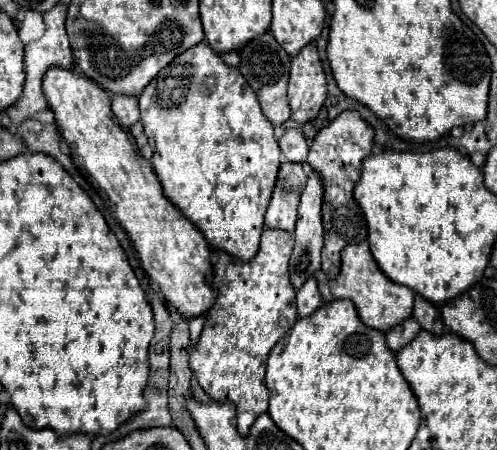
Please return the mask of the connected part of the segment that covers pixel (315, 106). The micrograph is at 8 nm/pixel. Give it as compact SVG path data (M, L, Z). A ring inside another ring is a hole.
M310 43L290 61L288 101L296 123L312 121L326 101L326 77L316 47Z

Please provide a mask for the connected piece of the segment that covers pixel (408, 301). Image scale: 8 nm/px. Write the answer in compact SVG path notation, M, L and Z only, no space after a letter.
M366 241L356 243L356 245L348 245L342 251L342 267L340 273L334 281L330 281L326 275L314 275L318 281L318 289L322 293L324 301L336 301L336 299L348 299L356 305L358 315L362 319L364 325L378 329L378 331L388 331L390 327L394 327L396 323L404 321L406 315L412 313L412 305L414 305L414 291L392 283L376 265L370 247Z

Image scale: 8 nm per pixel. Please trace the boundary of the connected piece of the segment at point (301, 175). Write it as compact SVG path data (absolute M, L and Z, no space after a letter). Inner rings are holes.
M282 163L278 171L278 181L274 187L274 195L268 205L268 227L284 229L294 233L294 225L298 219L300 191L304 191L304 183L308 181L306 167L302 163Z

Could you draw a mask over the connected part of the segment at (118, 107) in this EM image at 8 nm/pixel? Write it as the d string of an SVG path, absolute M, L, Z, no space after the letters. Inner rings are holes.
M116 95L112 97L112 113L118 119L122 127L132 127L140 119L138 111L138 99L128 97L128 95Z

